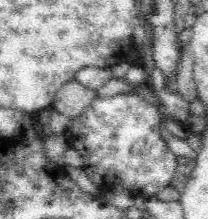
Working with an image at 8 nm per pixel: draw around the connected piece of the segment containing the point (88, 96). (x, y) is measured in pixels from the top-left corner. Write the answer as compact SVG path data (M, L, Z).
M72 79L58 89L52 107L70 121L76 120L91 106L95 97L94 90L82 86L76 79Z

